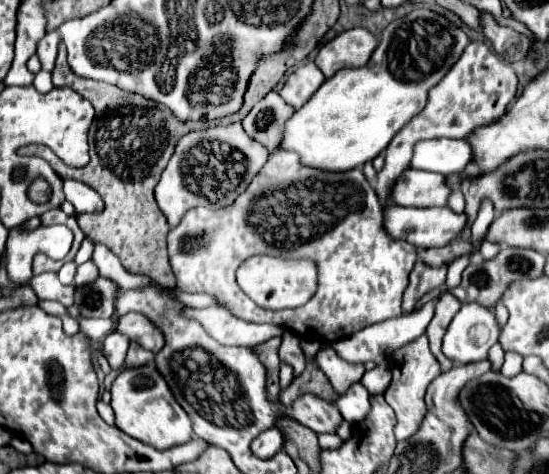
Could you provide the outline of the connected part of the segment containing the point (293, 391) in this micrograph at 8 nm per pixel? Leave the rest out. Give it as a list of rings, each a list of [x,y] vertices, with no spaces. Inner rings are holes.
[[[302,340],[300,346],[302,346],[302,352],[306,354],[306,368],[300,376],[292,380],[292,384],[286,390],[280,392],[280,402],[292,404],[292,400],[296,400],[302,394],[314,394],[324,400],[330,400],[330,404],[336,404],[340,396],[336,394],[330,380],[324,376],[324,372],[314,362],[314,354],[318,352],[318,342]]]

